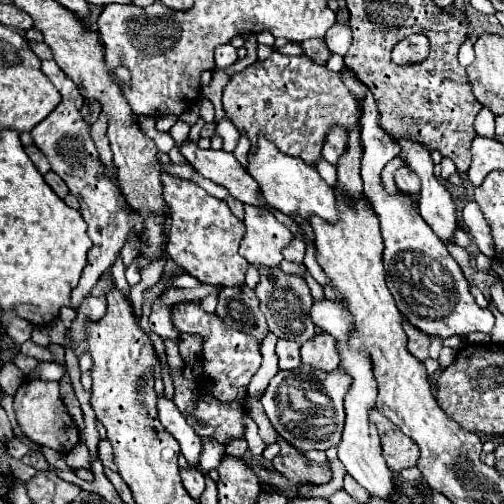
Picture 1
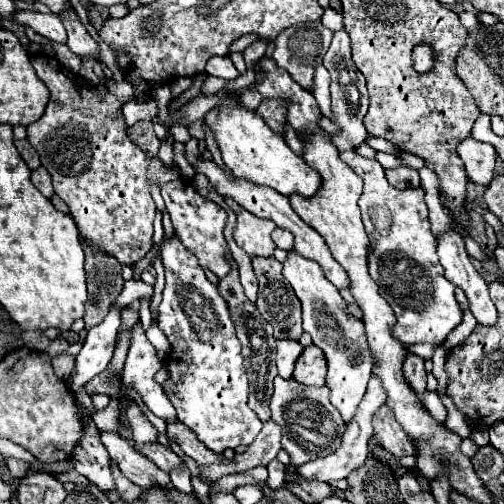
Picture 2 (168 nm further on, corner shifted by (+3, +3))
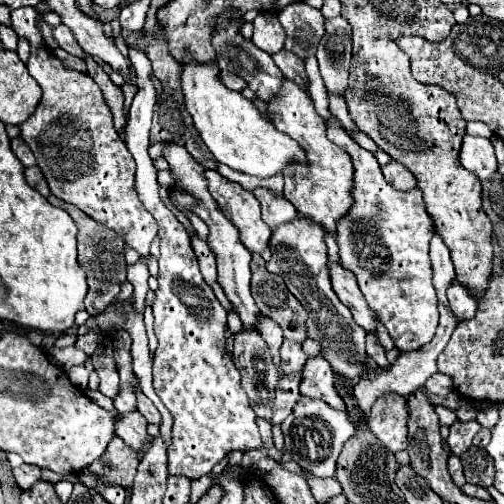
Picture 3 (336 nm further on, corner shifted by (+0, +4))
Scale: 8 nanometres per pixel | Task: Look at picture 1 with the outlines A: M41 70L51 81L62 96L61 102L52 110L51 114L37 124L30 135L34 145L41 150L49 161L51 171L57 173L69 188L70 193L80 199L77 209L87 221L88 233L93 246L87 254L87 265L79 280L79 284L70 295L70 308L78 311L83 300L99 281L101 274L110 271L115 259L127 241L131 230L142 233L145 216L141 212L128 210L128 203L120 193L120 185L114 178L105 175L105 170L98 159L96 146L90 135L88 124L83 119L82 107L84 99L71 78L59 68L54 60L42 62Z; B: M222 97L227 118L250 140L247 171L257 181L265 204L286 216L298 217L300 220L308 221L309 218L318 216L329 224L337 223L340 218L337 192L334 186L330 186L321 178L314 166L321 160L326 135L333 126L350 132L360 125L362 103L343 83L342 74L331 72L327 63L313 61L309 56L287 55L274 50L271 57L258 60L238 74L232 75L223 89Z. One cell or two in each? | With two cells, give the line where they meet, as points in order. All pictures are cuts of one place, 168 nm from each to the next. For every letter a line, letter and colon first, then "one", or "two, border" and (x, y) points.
A: one
B: two, border (250, 153), (256, 149), (257, 140), (263, 136), (280, 151), (300, 157), (313, 167)

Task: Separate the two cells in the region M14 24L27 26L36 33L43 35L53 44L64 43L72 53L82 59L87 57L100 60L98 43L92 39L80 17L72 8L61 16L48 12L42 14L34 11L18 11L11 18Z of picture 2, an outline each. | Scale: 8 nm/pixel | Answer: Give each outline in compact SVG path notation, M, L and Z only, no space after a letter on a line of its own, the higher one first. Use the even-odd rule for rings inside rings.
M72 8L61 15L62 24L67 31L66 44L72 53L79 55L82 59L87 57L100 60L100 49L98 43L92 39L86 27L82 25L80 17Z
M18 11L11 18L14 24L27 26L33 29L36 33L43 35L53 44L64 43L67 40L67 31L62 24L62 18L59 15L48 12L42 14L34 11Z

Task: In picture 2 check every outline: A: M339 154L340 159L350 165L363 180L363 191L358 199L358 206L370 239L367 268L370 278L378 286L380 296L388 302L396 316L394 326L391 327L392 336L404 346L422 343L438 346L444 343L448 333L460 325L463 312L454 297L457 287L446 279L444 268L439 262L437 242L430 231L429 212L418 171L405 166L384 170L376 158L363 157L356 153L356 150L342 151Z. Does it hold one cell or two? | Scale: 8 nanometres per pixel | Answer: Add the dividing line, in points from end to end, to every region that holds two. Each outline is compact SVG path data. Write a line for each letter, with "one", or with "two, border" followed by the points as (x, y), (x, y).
A: two, border (385, 170), (385, 178), (396, 188), (405, 189), (421, 186)

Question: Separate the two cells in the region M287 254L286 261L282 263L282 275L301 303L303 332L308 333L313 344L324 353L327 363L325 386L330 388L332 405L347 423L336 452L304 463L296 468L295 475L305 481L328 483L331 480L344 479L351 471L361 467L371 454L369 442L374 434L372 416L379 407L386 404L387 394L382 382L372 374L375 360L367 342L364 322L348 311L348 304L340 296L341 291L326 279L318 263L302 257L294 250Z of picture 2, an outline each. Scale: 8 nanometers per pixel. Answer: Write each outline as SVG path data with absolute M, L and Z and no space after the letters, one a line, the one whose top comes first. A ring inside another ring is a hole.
M294 250L287 254L286 261L282 263L282 275L301 303L303 332L310 335L313 344L322 349L326 358L325 386L330 388L330 401L348 424L354 414L357 414L375 364L367 342L364 322L348 311L348 304L340 296L341 291L326 279L318 263L302 257Z
M371 374L366 393L362 397L360 406L358 406L357 414L347 424L346 431L342 435L341 444L336 452L331 452L331 455L322 456L322 458L310 460L309 463L304 463L296 468L295 475L297 478L302 478L305 481L321 481L330 482L331 480L340 480L348 476L351 471L357 470L367 460L371 449L369 442L373 437L374 431L372 426L372 416L374 412L382 405L386 404L386 390L383 390L382 382L379 382L376 375Z

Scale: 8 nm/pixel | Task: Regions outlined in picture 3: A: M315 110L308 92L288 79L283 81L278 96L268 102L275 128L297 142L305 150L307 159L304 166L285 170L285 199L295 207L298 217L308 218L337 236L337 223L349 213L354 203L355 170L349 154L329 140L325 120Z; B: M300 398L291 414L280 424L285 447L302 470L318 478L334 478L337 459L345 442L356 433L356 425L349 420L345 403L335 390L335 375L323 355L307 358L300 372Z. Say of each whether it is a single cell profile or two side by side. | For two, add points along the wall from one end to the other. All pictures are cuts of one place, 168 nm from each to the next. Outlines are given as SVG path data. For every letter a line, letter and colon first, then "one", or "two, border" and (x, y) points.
A: one
B: two, border (300, 395), (318, 397), (334, 408), (345, 411)

